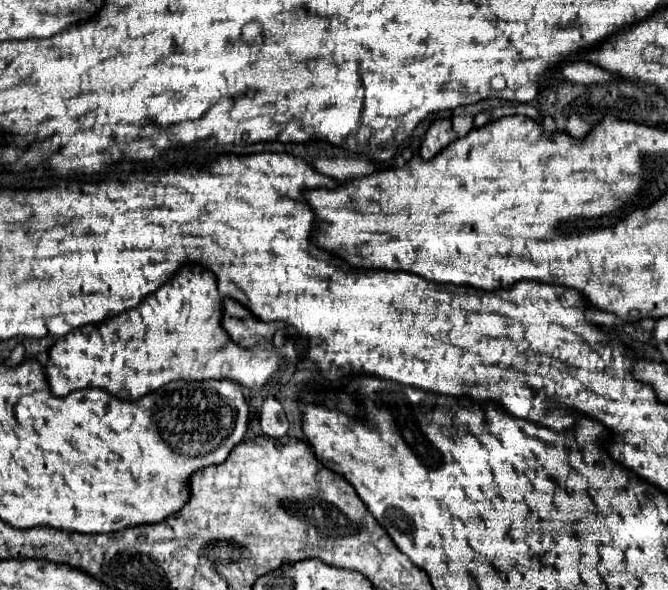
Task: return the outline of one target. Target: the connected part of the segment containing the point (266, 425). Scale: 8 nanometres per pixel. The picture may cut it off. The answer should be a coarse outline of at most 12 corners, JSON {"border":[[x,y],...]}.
{"border":[[272,395],[262,405],[264,435],[284,437],[288,419]]}

